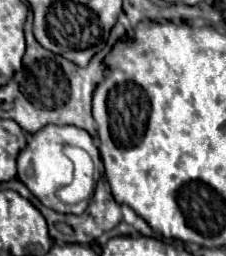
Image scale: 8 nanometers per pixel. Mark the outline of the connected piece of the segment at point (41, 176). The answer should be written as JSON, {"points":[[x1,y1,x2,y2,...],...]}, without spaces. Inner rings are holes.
{"points":[[47,125,41,131,37,131,37,133,33,133,33,135,27,137,27,147,17,157,17,177,29,187,29,191,45,207,49,207,49,209,53,209,57,213,79,215,79,213,83,213,87,209,87,205,89,205,87,201,77,203,77,205,65,205,65,203,61,203,55,197,57,189,69,185,71,179,73,179,73,163,63,155,63,147,65,145,75,145,75,147,85,149,91,155,91,159,95,163,95,169,103,169,103,163,101,163,101,157,99,157,99,149,95,147,95,143,93,143,93,139,91,139,91,135,87,131,83,131,79,127,73,127,73,125,63,125,63,127,59,127,59,125]]}

